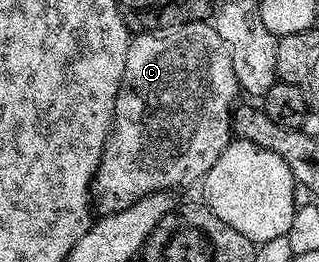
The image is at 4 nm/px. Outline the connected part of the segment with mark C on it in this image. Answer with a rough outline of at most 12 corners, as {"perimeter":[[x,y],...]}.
{"perimeter":[[216,24],[141,31],[91,190],[101,215],[200,182],[231,142]]}

